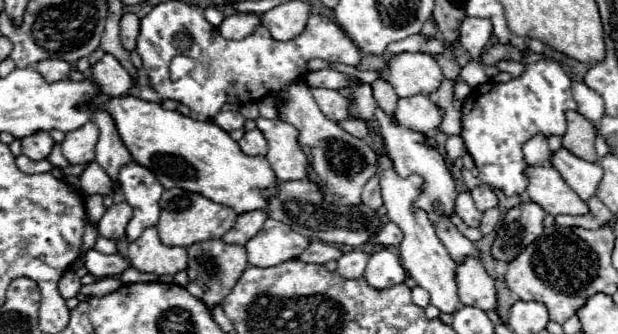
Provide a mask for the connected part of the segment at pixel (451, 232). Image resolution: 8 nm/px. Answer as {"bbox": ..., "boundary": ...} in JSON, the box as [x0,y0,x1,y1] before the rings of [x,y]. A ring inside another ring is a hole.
{"bbox":[379,109,479,263],"boundary":[[[379,109],[379,125],[383,125],[383,137],[385,137],[387,151],[391,153],[391,157],[395,157],[395,169],[399,169],[399,173],[419,173],[425,179],[427,193],[423,193],[423,201],[419,201],[419,205],[423,205],[423,209],[427,209],[427,213],[431,213],[431,221],[435,221],[435,227],[439,229],[439,239],[443,241],[443,245],[447,245],[451,259],[459,263],[459,261],[463,261],[463,257],[467,253],[471,253],[471,257],[479,257],[479,251],[475,249],[473,241],[463,237],[449,219],[449,215],[455,209],[457,189],[455,189],[455,181],[453,181],[441,153],[423,143],[425,135],[415,133],[415,131],[403,127],[403,125],[395,125],[383,109]]]}

